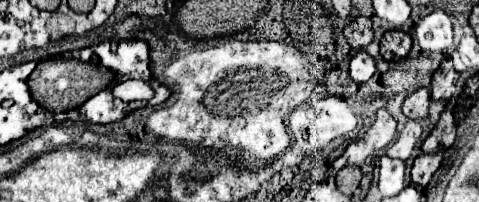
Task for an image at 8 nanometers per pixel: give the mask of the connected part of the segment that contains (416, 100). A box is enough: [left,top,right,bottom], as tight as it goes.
[402,88,430,118]

